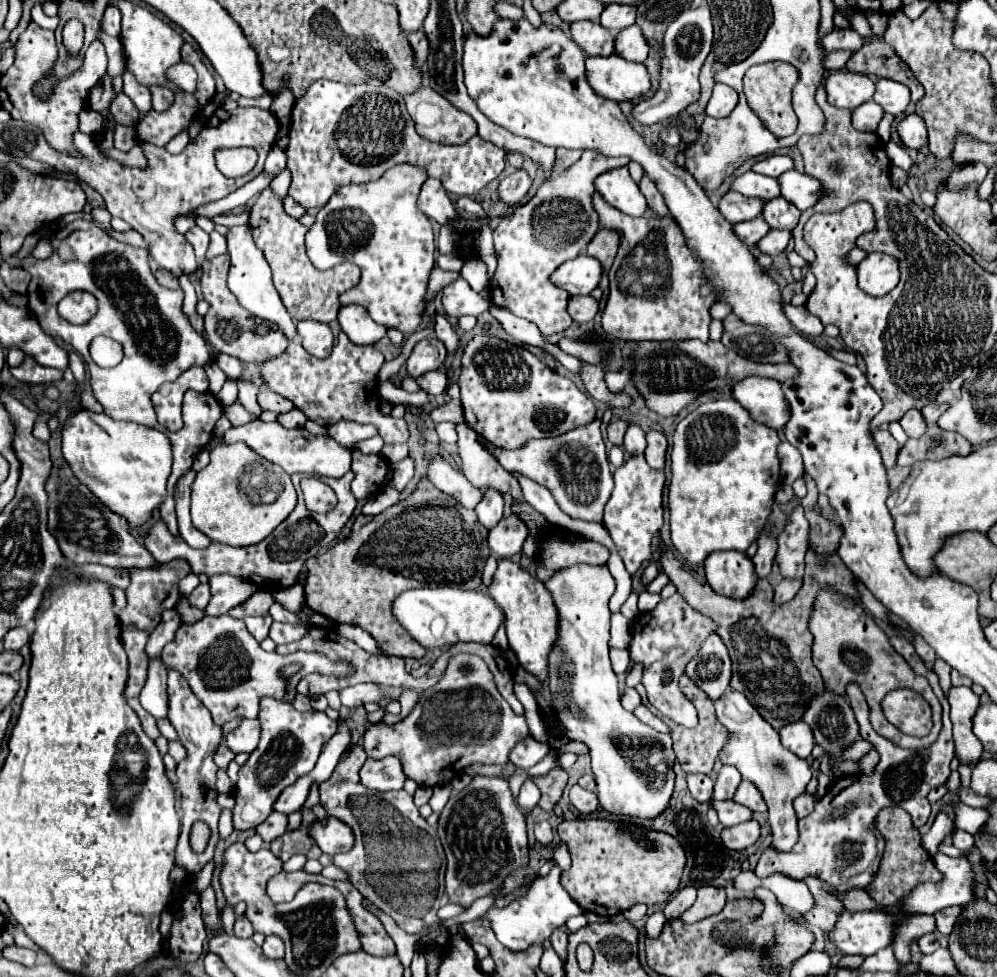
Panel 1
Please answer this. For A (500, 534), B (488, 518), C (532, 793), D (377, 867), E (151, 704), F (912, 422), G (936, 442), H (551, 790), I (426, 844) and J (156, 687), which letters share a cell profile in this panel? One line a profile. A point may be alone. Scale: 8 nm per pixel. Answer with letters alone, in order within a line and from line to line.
A
B
C
D I
E J
F
G
H

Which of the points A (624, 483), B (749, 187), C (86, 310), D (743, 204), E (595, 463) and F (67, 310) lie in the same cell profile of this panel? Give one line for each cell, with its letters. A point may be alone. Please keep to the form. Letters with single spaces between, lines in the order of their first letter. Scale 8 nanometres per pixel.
A
B
C F
D
E

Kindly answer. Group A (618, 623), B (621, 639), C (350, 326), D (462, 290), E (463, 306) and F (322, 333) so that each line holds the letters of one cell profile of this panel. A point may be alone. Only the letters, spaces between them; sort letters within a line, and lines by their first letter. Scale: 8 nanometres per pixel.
A B
C
D E
F

